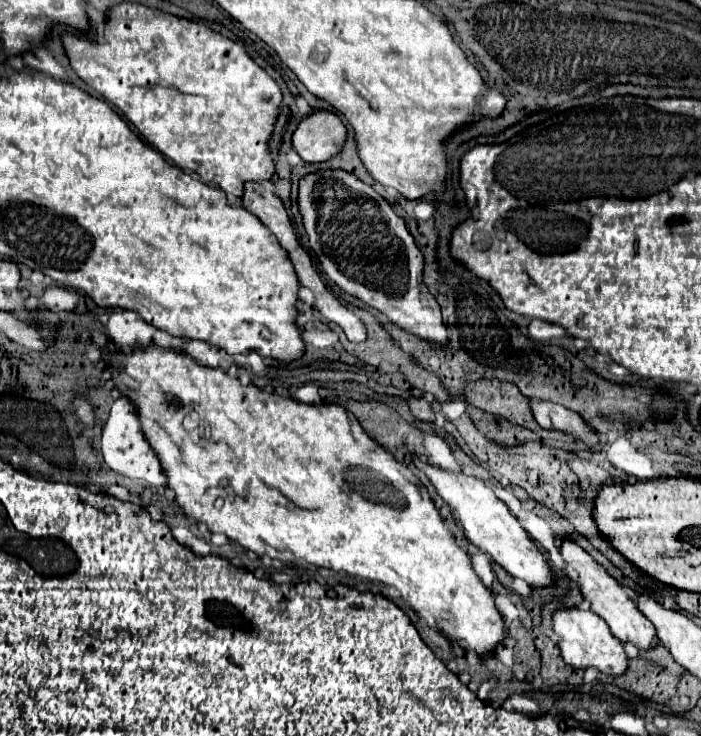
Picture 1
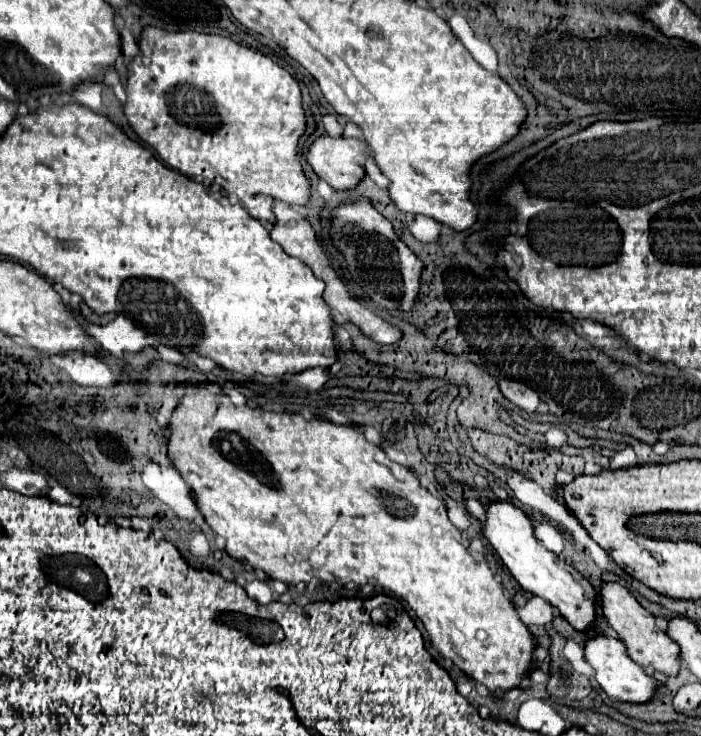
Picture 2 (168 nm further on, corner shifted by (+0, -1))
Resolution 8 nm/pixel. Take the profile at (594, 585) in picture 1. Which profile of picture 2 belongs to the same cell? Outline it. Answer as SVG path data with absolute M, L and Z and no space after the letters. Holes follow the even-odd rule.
M610 582L602 586L602 610L608 620L608 624L618 632L618 636L624 640L628 648L628 656L640 664L642 668L654 666L656 672L662 672L666 676L676 676L680 670L680 646L658 628L656 618L638 604L638 600L620 584Z

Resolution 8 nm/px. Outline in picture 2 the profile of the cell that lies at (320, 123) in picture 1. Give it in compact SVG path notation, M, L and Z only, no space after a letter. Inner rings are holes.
M320 136L308 152L314 172L334 190L354 190L364 178L368 152L364 142L356 138Z

